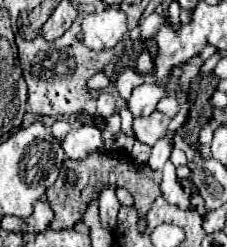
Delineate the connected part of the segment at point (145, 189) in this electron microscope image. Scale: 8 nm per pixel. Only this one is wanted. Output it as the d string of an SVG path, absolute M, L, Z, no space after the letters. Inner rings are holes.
M118 151L92 153L84 161L66 159L62 163L56 183L46 191L46 199L48 199L50 207L54 209L54 221L50 223L50 229L60 231L60 229L74 227L78 221L82 221L82 217L88 209L88 203L92 199L96 199L100 195L100 191L112 183L116 187L128 189L134 195L136 211L141 217L138 227L140 227L140 231L146 231L146 211L150 209L150 203L160 195L160 187L158 187L158 183L152 181L152 169L148 165L136 165L130 157L126 157L124 153L118 153Z

